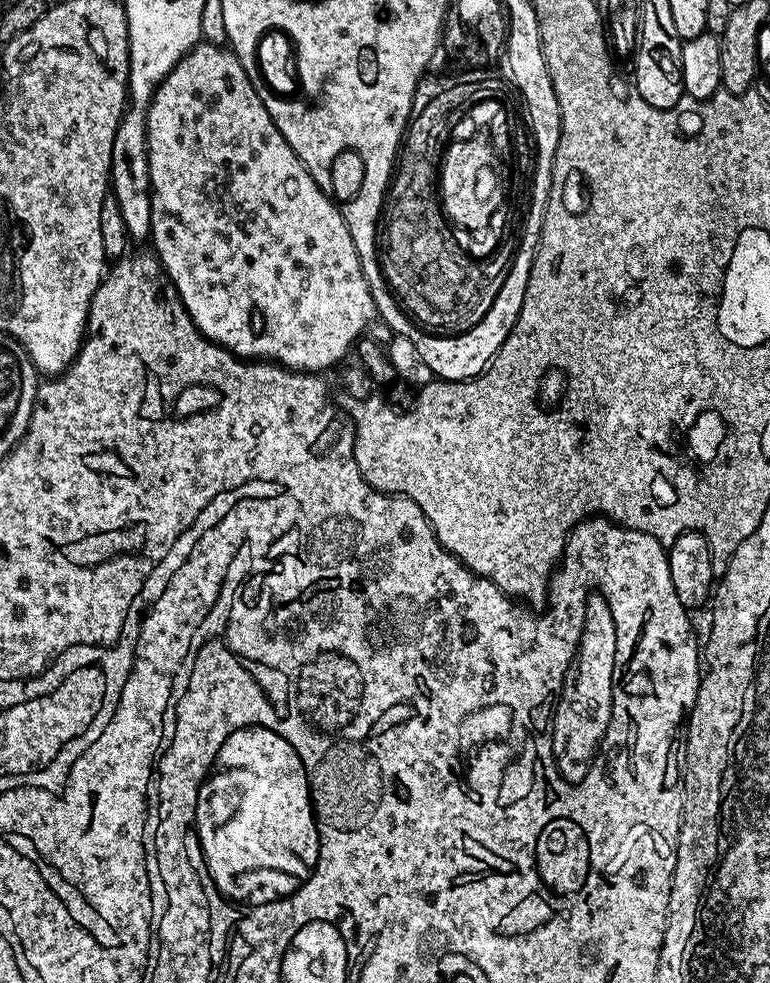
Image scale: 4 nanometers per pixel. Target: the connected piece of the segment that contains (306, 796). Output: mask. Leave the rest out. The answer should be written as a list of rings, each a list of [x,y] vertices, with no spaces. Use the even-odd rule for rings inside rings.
[[[253,726],[231,732],[214,764],[215,771],[200,785],[196,803],[194,836],[200,839],[199,851],[222,852],[226,876],[244,876],[244,882],[252,882],[253,909],[276,900],[278,894],[291,896],[294,883],[288,860],[315,862],[320,857],[304,760],[286,738]]]

